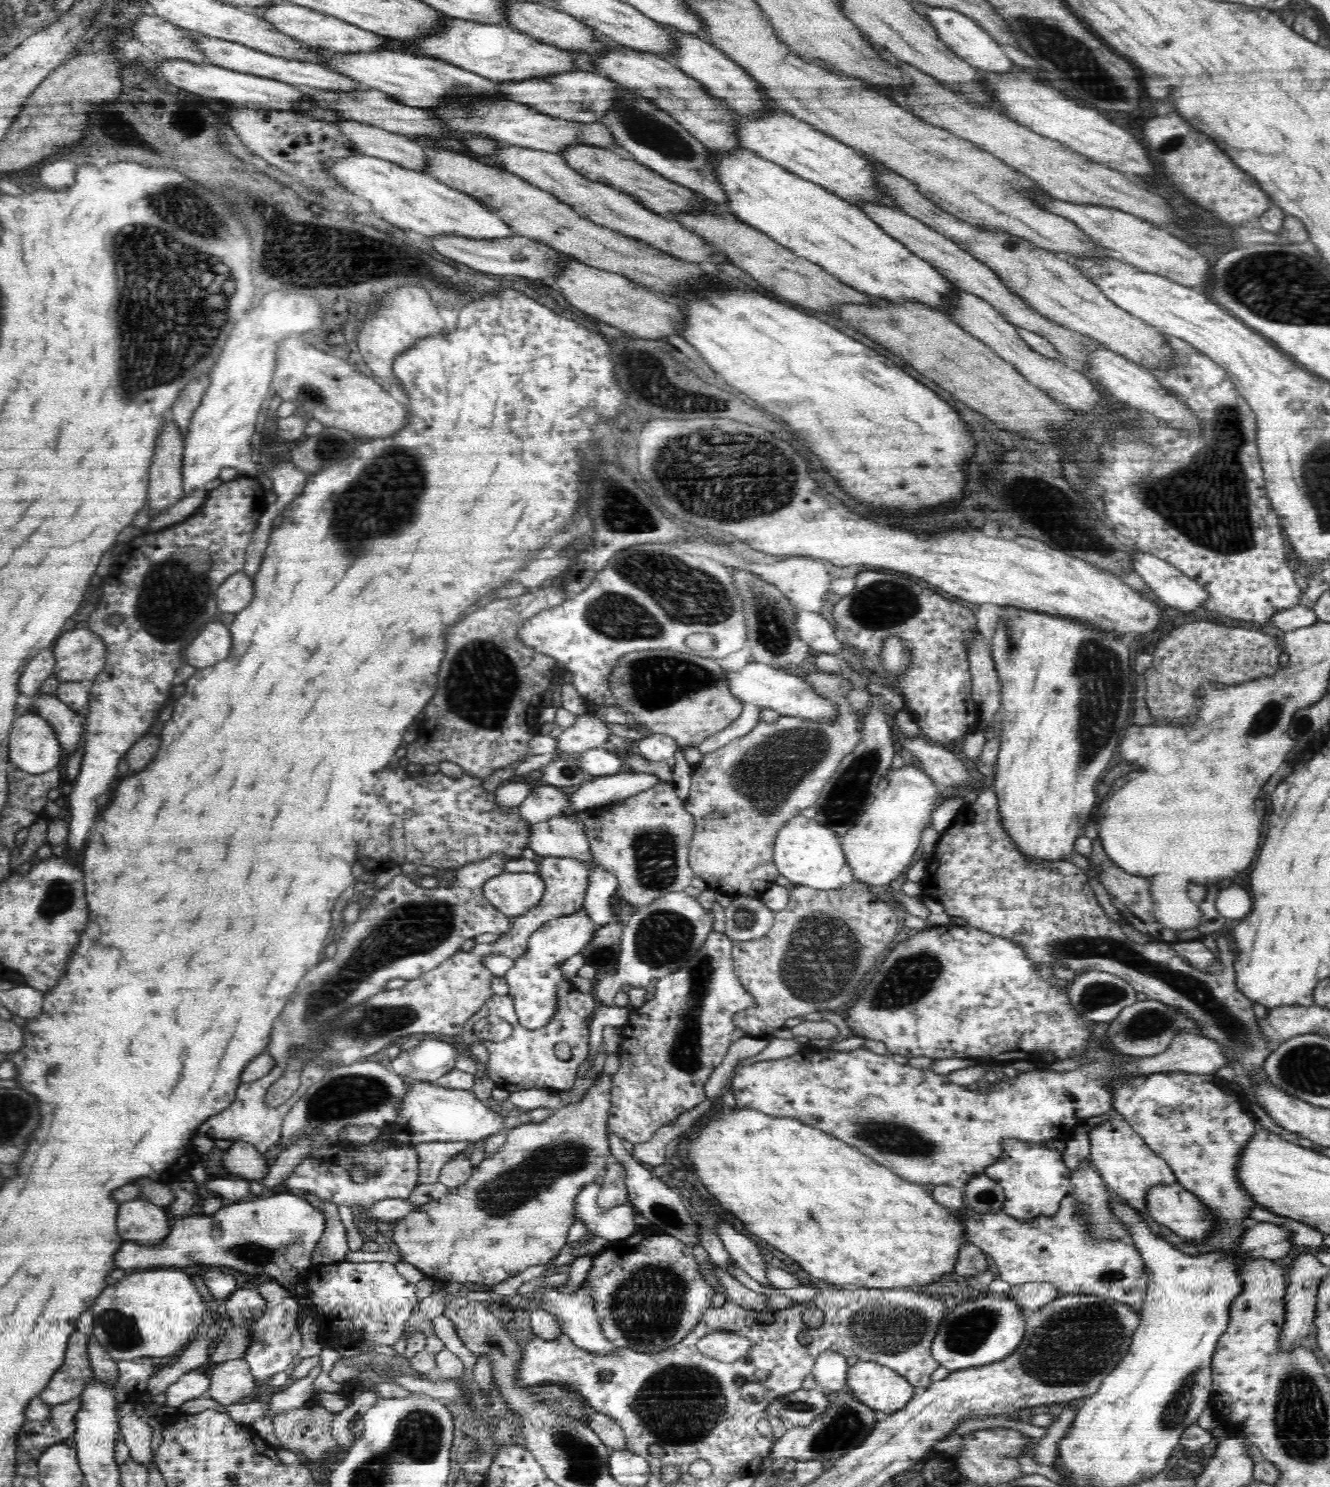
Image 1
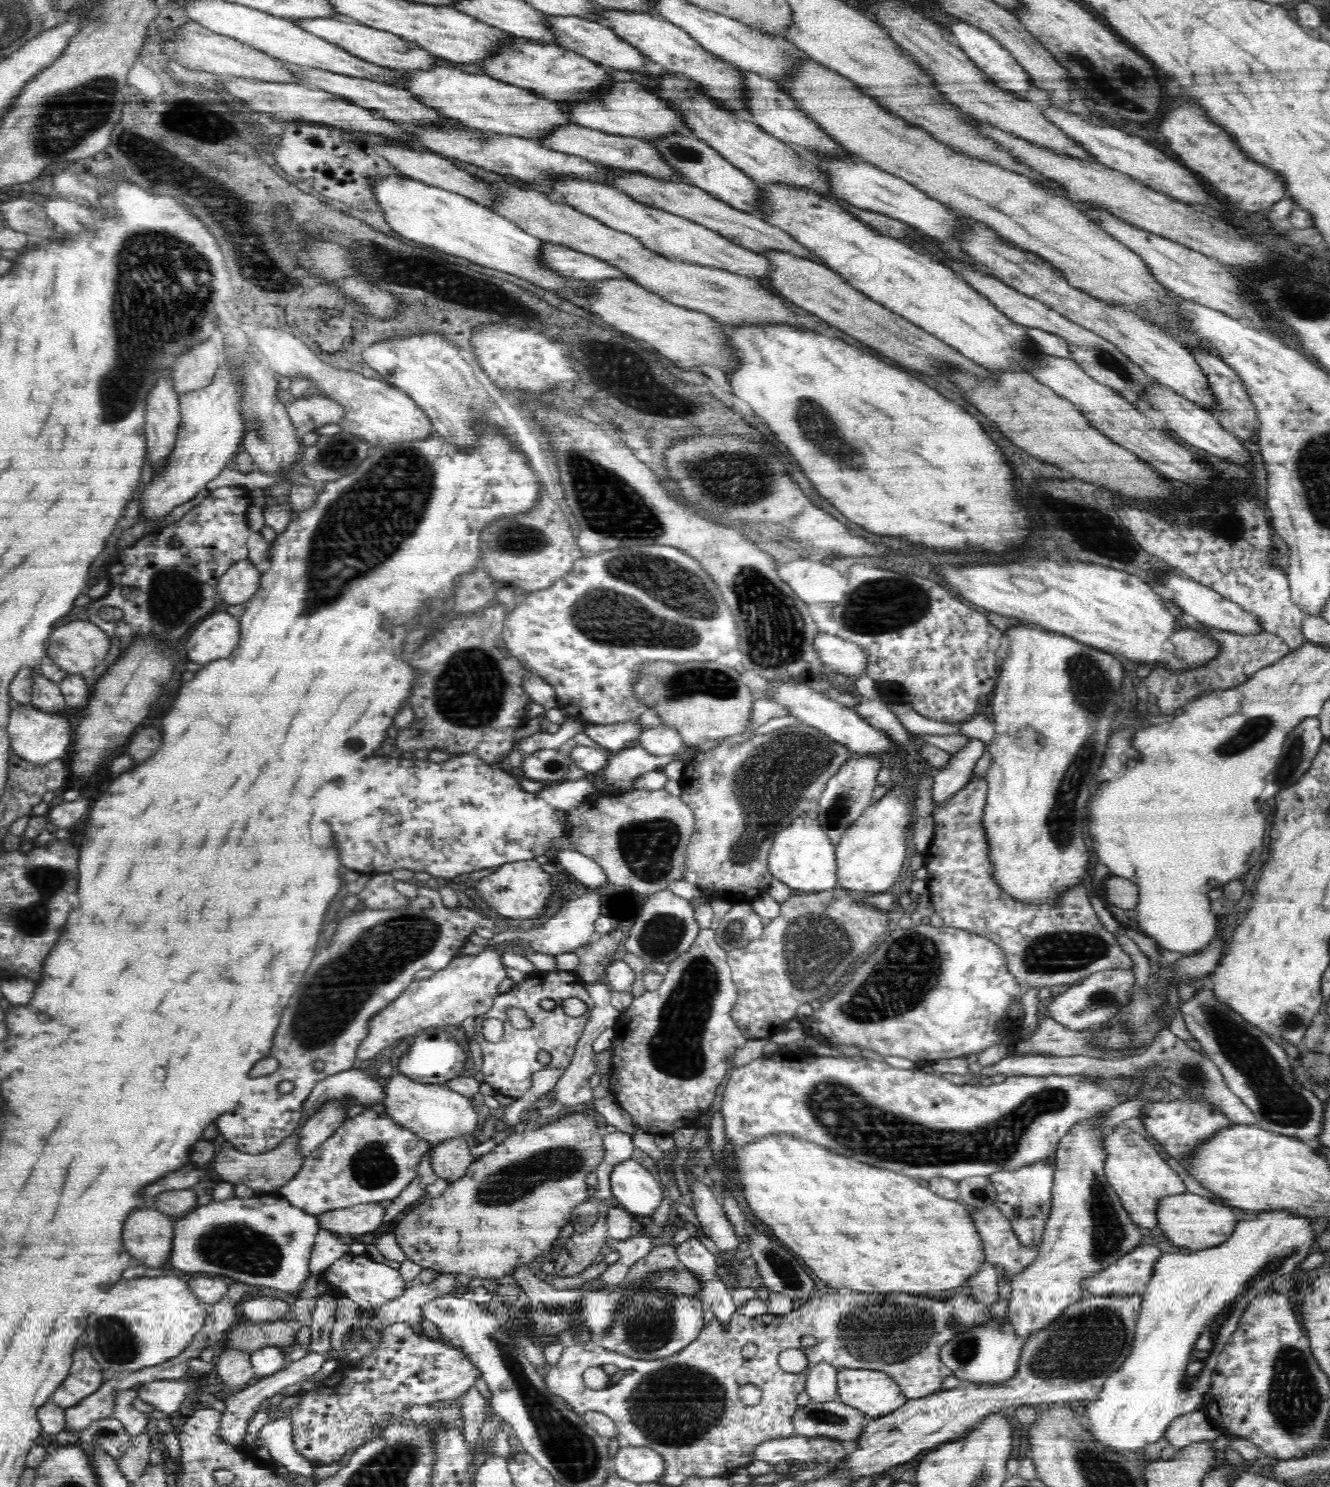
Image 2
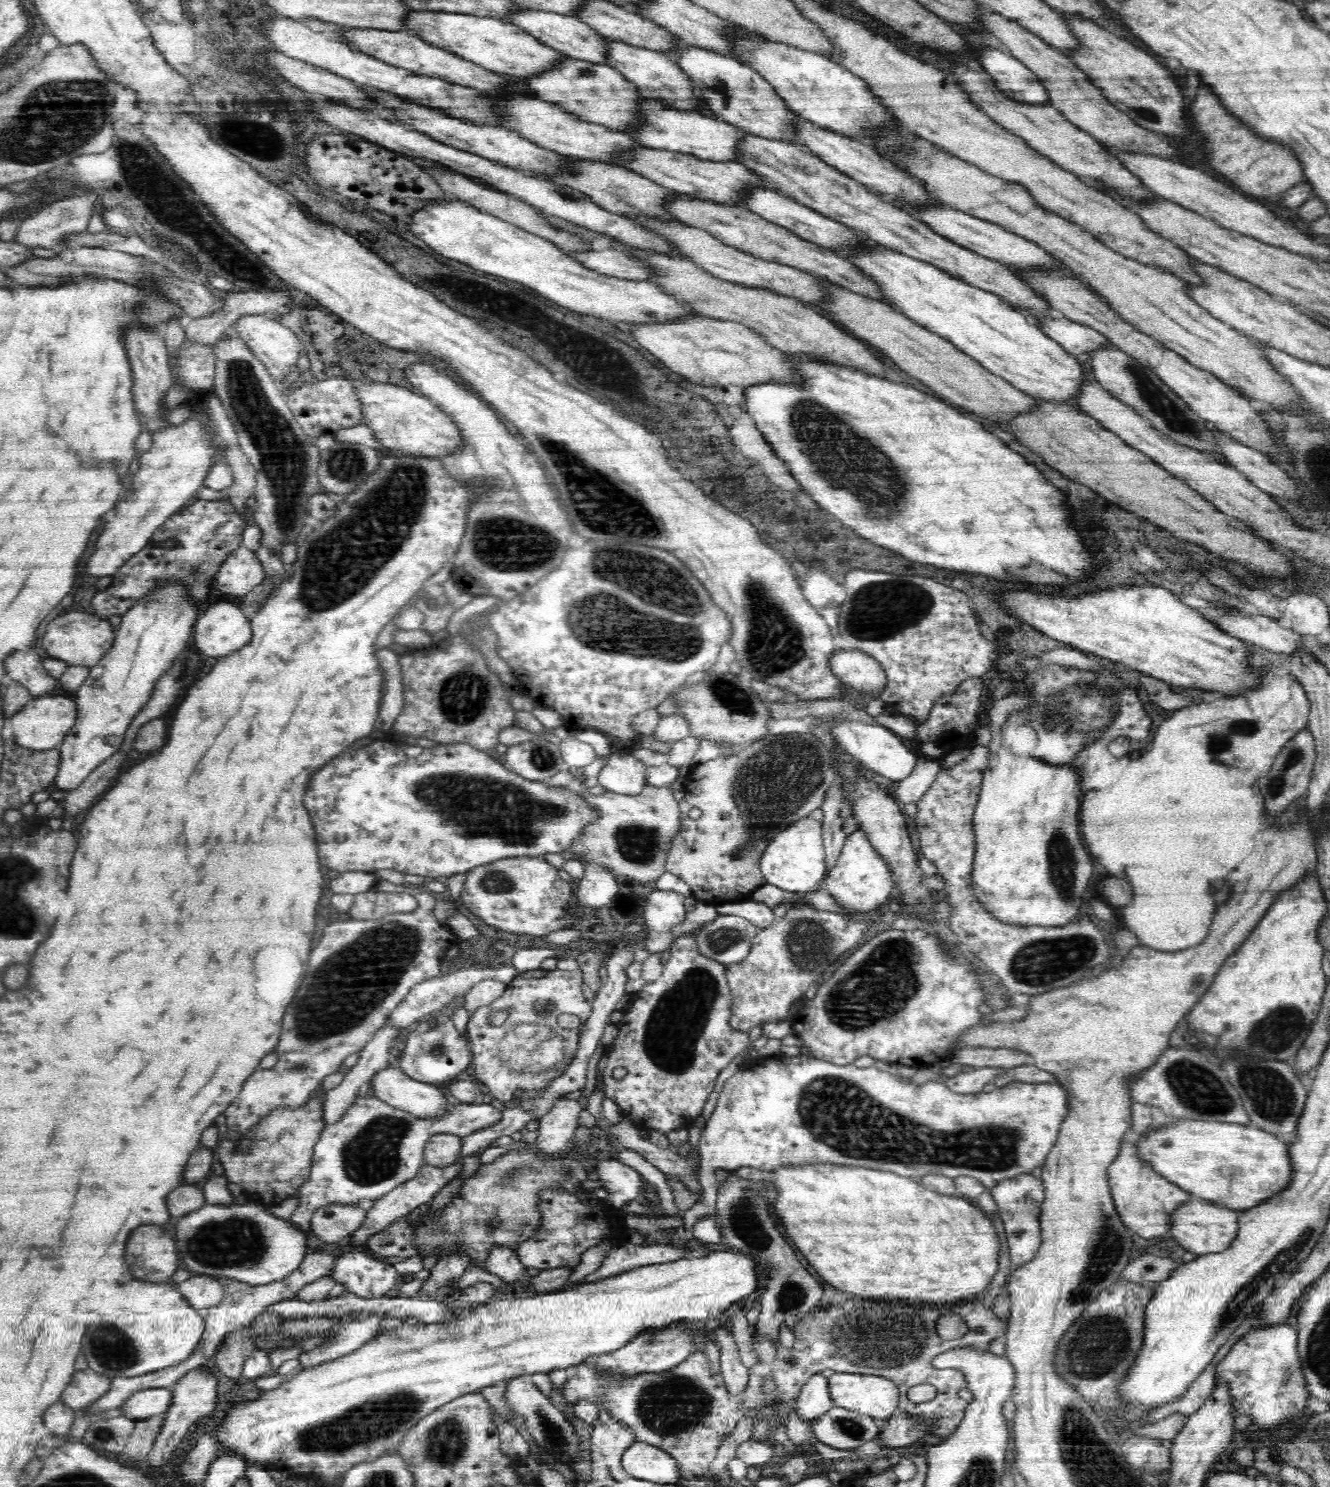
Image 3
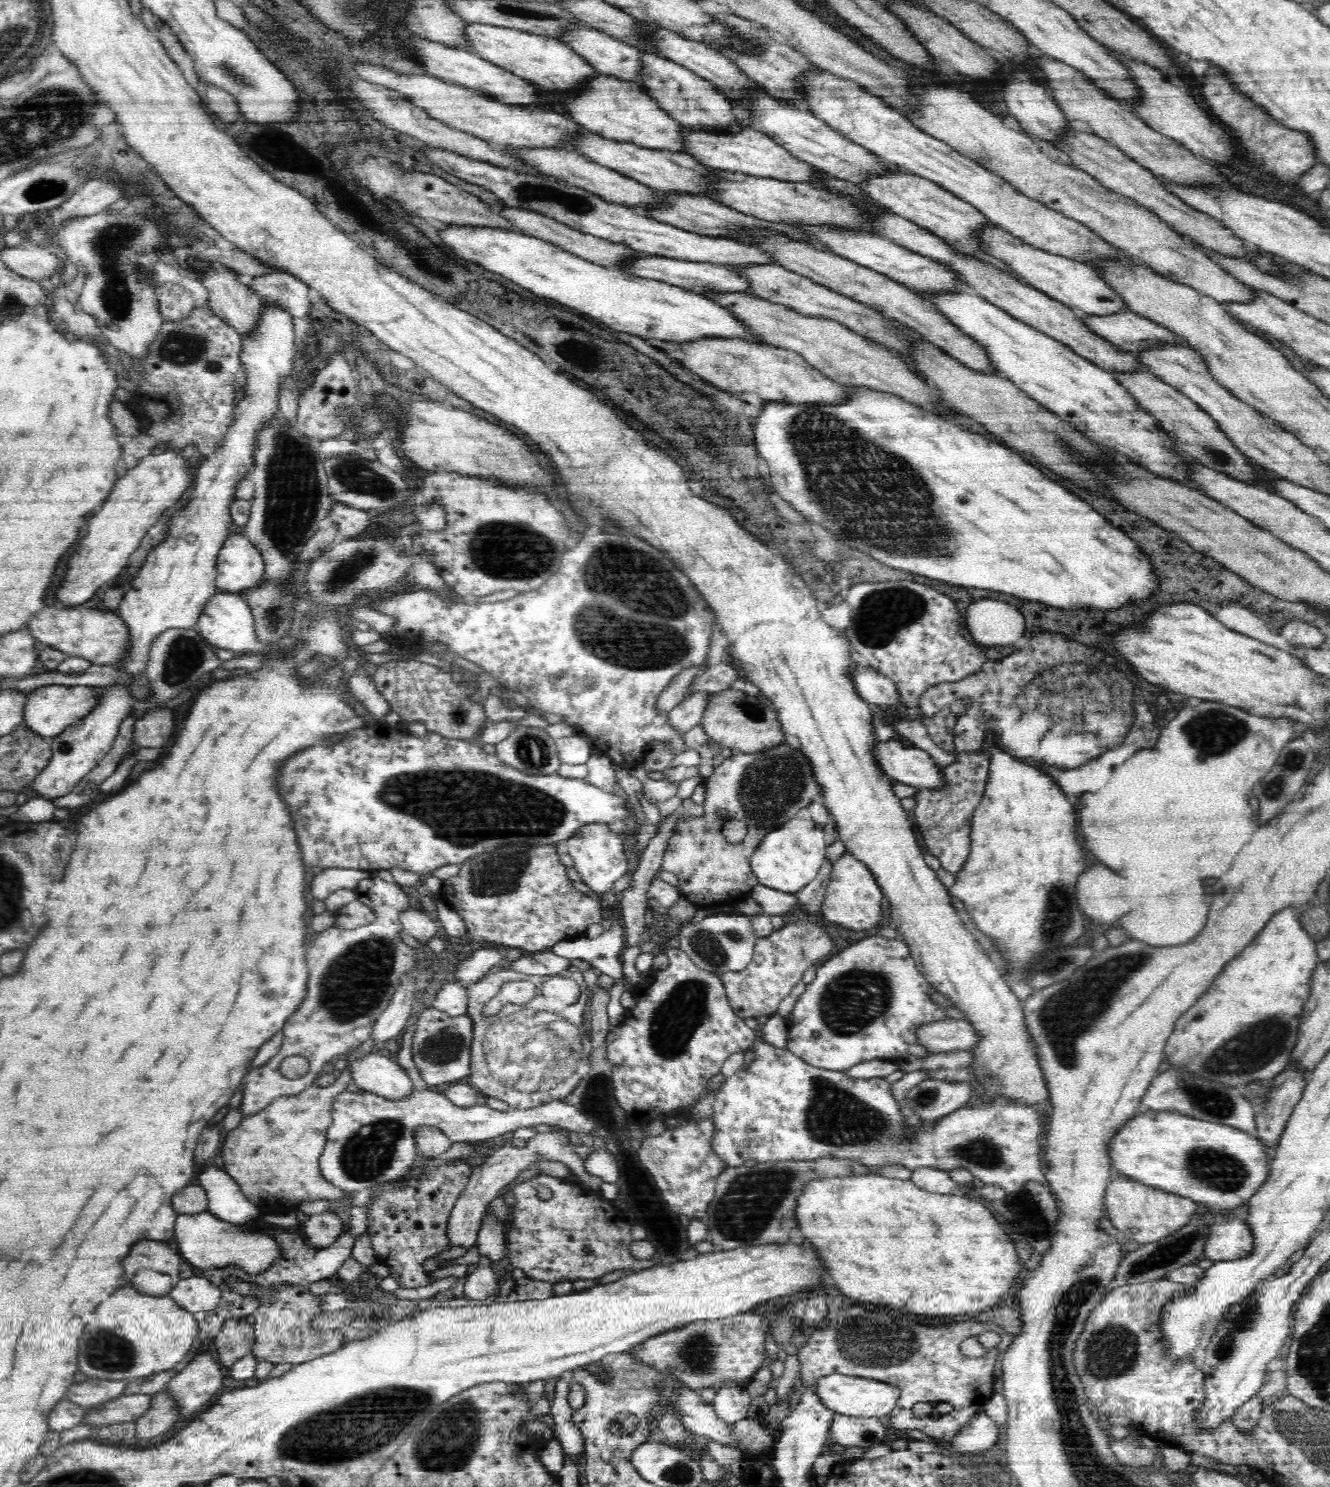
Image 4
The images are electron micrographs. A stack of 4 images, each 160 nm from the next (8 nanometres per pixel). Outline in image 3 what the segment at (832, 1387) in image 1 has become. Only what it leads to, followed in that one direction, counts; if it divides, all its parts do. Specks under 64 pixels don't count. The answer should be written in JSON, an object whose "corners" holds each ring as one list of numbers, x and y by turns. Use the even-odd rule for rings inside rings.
{"corners":[[828,1373,812,1375,802,1386,797,1396,794,1410,808,1425,825,1412,835,1408,834,1400,831,1400,830,1387,828,1387]]}

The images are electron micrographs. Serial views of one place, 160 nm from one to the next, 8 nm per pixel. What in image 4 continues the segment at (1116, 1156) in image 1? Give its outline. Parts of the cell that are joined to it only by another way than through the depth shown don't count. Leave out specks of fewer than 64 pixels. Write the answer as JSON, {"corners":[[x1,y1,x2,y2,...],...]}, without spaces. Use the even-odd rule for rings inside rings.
{"corners":[[1124,1175,1112,1176,1103,1202,1108,1214,1106,1217,1110,1219,1114,1228,1126,1239,1136,1240,1140,1245,1164,1239,1165,1236,1186,1226,1201,1208,1192,1200,1159,1191,1158,1188,1146,1188,1146,1184,1138,1184]]}

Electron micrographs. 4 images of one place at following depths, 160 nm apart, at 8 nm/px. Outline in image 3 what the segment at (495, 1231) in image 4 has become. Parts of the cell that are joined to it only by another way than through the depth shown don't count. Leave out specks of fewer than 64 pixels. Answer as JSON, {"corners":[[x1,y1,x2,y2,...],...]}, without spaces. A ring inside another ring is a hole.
{"corners":[[507,1246,492,1248,484,1265,488,1273,492,1273,506,1282,520,1282,520,1280,524,1280,523,1274,527,1272,527,1268,521,1264,515,1250]]}

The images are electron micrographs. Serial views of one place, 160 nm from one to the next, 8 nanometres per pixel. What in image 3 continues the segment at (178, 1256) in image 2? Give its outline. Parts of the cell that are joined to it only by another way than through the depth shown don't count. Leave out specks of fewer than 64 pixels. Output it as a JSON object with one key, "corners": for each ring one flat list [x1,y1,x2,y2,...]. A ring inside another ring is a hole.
{"corners":[[251,1200,240,1206,206,1203,202,1208,179,1217,175,1243,182,1266,216,1279,227,1277,252,1285,284,1280,304,1261,308,1236,294,1227,290,1219,278,1218,268,1209,264,1203,258,1205]]}

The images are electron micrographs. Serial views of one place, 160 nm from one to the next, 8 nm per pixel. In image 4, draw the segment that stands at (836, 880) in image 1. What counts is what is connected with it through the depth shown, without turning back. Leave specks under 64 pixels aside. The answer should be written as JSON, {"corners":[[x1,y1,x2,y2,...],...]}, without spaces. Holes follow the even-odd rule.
{"corners":[[792,819,780,828,768,832,751,856,750,866,758,883,780,890,797,893,816,878,826,857,824,831,811,820]]}

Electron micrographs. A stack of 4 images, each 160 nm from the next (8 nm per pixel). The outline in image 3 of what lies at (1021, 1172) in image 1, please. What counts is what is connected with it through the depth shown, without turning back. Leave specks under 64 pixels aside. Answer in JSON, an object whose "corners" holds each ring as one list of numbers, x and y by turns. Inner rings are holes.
{"corners":[[1032,1173,1018,1175,1014,1179,1004,1179,996,1184,990,1191,993,1200,997,1203,997,1212,1004,1225,1010,1251,1012,1266,1021,1267,1030,1263,1036,1256,1041,1242,1041,1206,1045,1200,1045,1188,1041,1177,1033,1176]]}

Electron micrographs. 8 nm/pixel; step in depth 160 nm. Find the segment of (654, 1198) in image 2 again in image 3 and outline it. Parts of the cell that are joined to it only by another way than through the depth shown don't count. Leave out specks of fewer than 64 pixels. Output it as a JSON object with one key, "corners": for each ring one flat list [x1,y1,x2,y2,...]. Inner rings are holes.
{"corners":[[617,1159,600,1161,594,1177,602,1180,603,1188,609,1192,610,1196,604,1202,617,1210,634,1202,643,1192,641,1175]]}

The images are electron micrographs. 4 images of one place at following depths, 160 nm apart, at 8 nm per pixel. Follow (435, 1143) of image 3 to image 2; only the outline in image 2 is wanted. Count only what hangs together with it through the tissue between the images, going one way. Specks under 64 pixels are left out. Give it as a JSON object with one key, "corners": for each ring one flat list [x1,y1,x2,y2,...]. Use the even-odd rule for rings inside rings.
{"corners":[[462,1137,454,1138,430,1150,433,1172,449,1183,460,1180,476,1160]]}

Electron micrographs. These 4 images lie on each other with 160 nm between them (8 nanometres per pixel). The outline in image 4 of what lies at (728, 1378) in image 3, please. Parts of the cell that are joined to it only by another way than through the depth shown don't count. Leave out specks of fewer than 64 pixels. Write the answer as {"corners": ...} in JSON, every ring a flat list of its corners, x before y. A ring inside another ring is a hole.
{"corners":[[726,1383,715,1394,713,1406,718,1418,733,1425,735,1422,746,1418,751,1400,747,1389,738,1387,736,1383]]}

